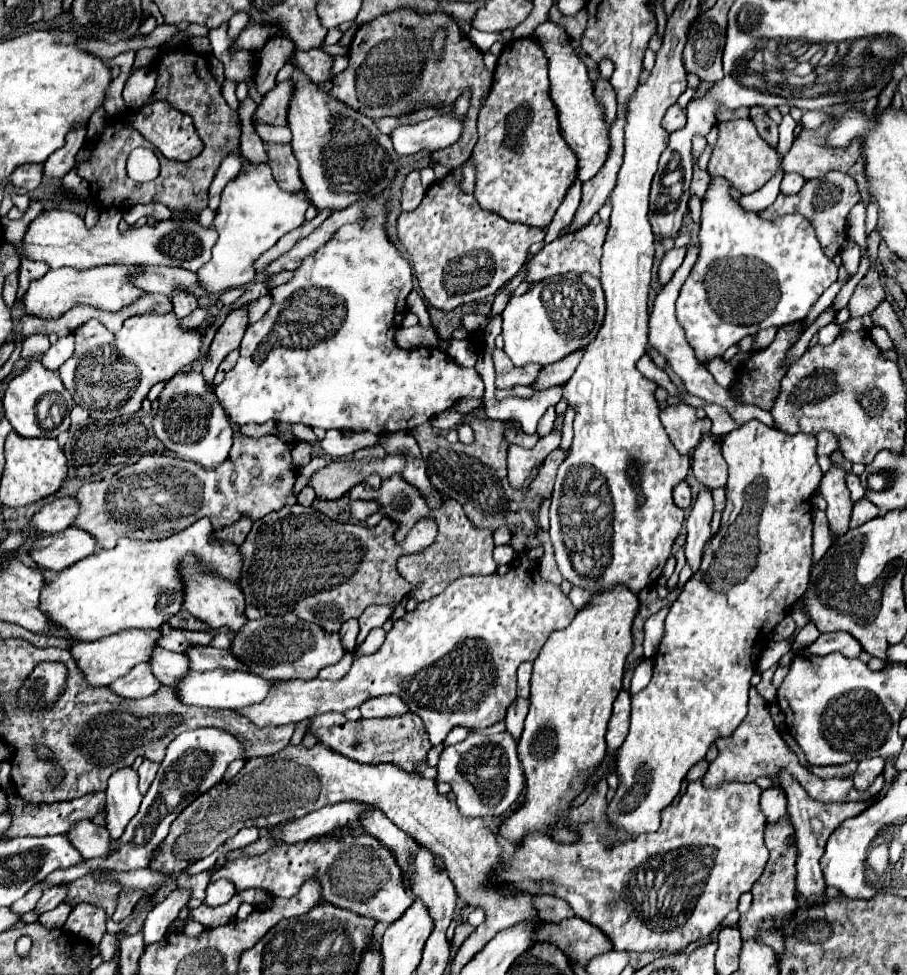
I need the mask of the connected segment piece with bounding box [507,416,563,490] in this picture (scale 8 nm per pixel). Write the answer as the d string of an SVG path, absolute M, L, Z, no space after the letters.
M557 416L553 430L547 436L539 438L535 448L521 448L517 444L509 446L509 460L507 460L509 484L515 490L519 490L525 484L525 480L533 474L533 470L545 460L545 456L561 444L561 430L563 430L563 416Z

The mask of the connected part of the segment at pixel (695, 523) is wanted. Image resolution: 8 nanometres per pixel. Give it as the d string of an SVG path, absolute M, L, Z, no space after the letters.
M705 488L699 492L699 496L691 508L691 514L685 520L685 528L687 528L685 556L687 556L687 562L691 564L693 572L699 568L701 550L711 534L711 530L709 530L711 516L713 516L713 498L711 498L711 490Z

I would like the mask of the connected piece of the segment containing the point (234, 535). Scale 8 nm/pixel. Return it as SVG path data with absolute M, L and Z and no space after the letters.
M245 514L245 516L241 516L237 522L233 522L231 526L225 526L225 528L221 528L219 530L219 538L221 540L233 540L237 546L241 546L243 544L243 540L245 540L245 536L249 534L249 530L251 530L251 518Z

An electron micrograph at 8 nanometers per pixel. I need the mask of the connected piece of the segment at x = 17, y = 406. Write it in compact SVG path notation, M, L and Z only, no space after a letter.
M37 358L29 360L25 370L21 374L17 374L7 390L5 390L5 396L3 396L3 410L5 410L5 418L11 422L13 430L19 434L19 436L25 436L25 438L35 438L35 436L43 436L43 438L56 438L61 432L67 431L67 420L63 420L62 423L53 428L53 430L45 430L37 424L37 416L35 416L35 404L37 400L47 394L47 392L63 392L63 384L61 384L61 378L57 372L53 370L47 370Z

